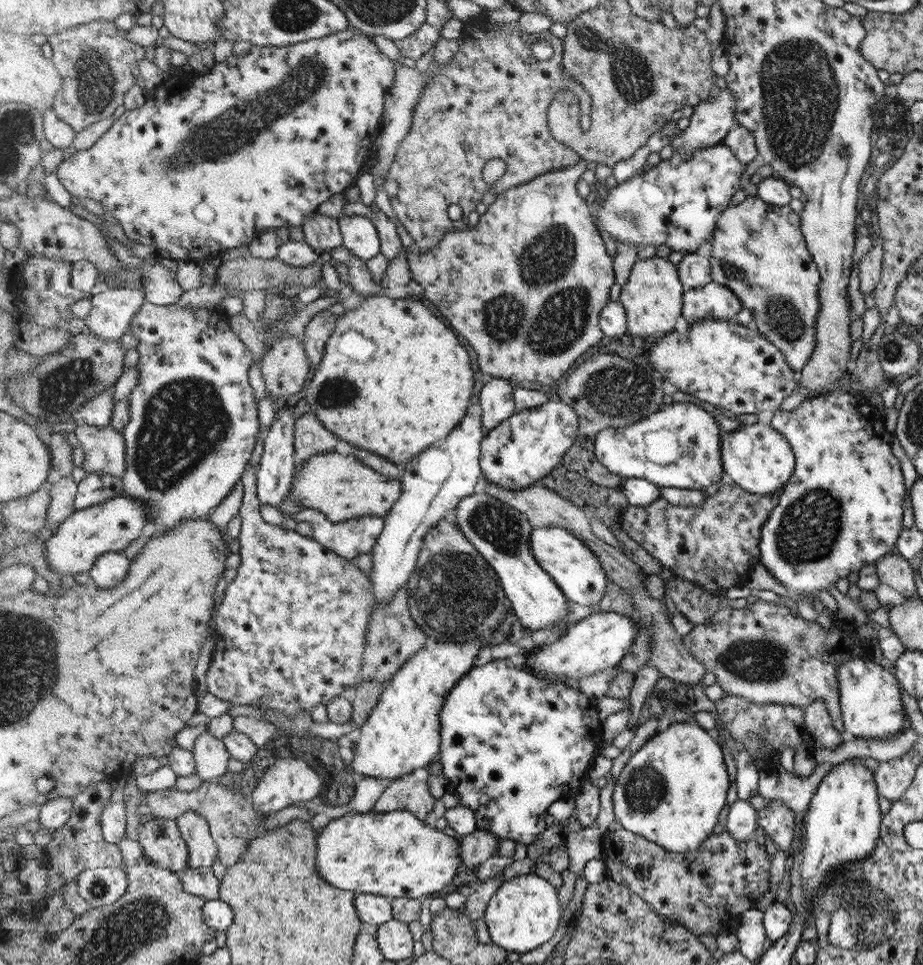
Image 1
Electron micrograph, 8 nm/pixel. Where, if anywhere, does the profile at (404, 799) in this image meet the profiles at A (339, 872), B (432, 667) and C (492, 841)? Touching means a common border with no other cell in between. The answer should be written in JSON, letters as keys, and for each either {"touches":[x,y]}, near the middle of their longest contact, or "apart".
{"A":{"touches":[401,810]},"B":{"touches":[402,775]},"C":"apart"}

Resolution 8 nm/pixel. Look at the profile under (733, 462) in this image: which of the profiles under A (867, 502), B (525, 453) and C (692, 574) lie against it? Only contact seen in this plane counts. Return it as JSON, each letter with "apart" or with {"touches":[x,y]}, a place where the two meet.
{"A":{"touches":[790,447]},"B":"apart","C":{"touches":[750,491]}}

